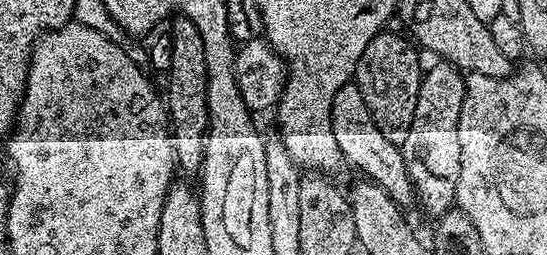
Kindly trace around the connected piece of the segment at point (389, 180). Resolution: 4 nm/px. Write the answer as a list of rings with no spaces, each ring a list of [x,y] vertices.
[[[348,83],[341,87],[341,91],[337,91],[337,95],[333,95],[331,130],[348,166],[351,164],[359,175],[374,185],[380,185],[400,209],[407,211],[410,210],[410,205],[416,204],[415,188],[409,179],[409,171],[405,171],[402,148],[389,143],[389,139],[385,139],[385,135],[377,131],[377,123],[373,123],[373,115],[369,115],[369,107],[365,107],[365,98],[354,83]]]

